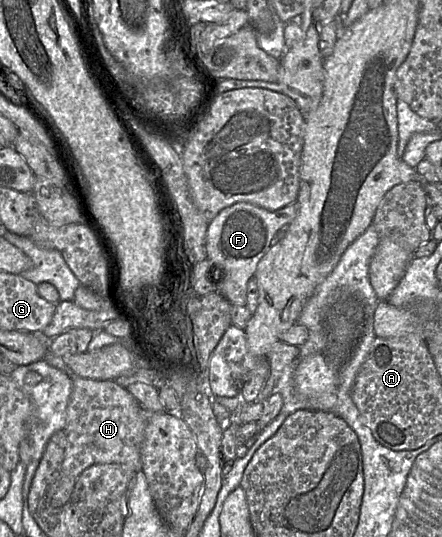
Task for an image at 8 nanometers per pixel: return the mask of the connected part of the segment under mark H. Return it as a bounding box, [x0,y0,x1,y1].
[51,375,146,509]

